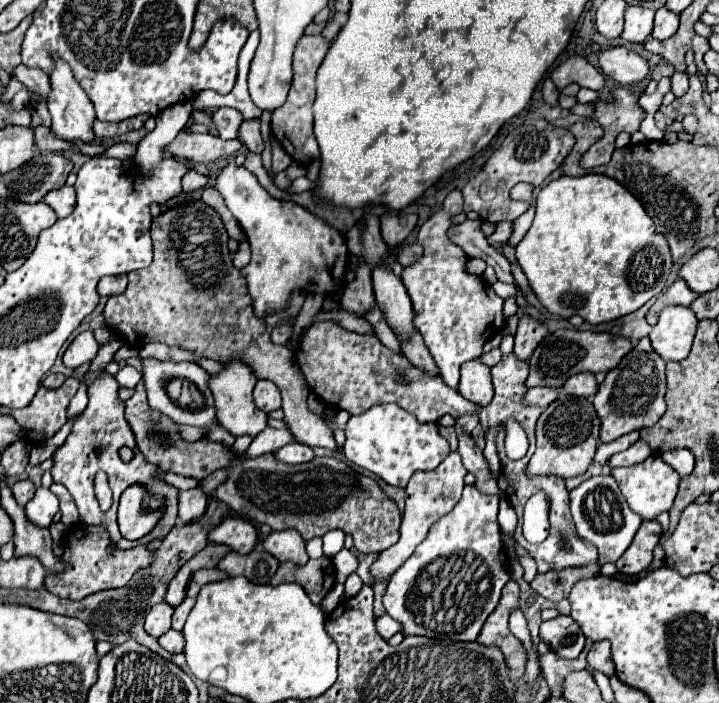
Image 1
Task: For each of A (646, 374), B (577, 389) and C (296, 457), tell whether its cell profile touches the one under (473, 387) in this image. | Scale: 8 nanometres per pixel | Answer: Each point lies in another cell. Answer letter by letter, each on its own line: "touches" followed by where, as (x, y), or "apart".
A: apart
B: apart
C: apart

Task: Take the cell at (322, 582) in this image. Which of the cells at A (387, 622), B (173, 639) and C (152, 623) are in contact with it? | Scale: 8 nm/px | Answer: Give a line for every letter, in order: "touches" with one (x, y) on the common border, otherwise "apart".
A: apart
B: apart
C: apart

